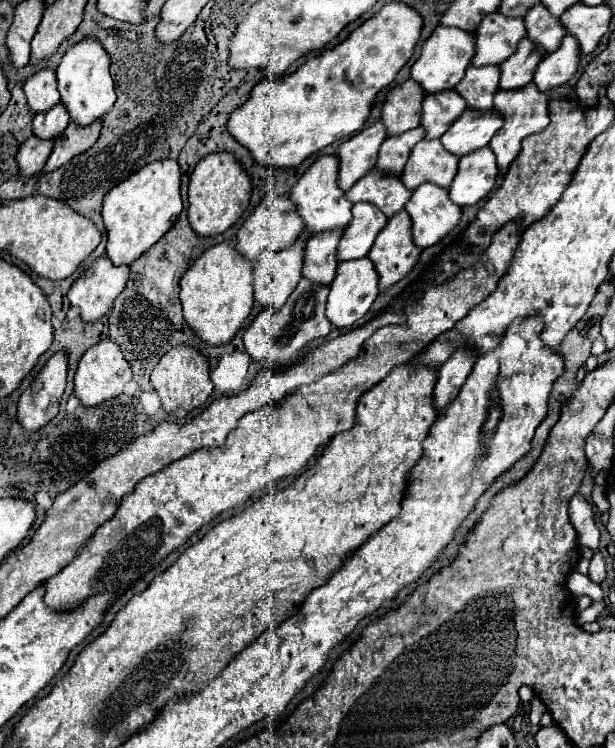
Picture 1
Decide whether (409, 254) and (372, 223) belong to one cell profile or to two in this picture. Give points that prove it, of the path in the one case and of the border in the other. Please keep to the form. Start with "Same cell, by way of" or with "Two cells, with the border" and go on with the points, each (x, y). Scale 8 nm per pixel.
Two cells, with the border (368, 256), (371, 247), (373, 247), (373, 245), (375, 244), (377, 235), (379, 235), (379, 233), (381, 233), (381, 231), (385, 228), (388, 218)

